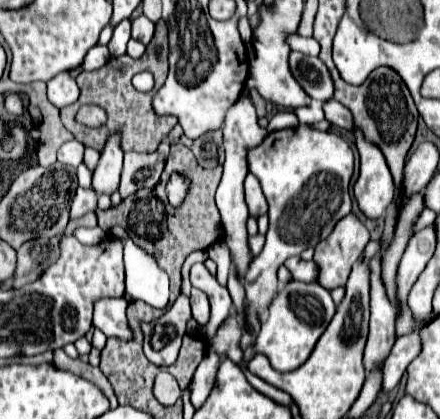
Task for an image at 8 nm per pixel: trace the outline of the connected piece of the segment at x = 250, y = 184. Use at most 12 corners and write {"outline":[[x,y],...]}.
{"outline":[[245,179],[245,199],[253,217],[267,213],[259,179]]}

